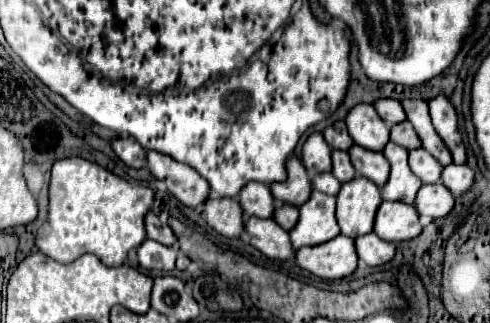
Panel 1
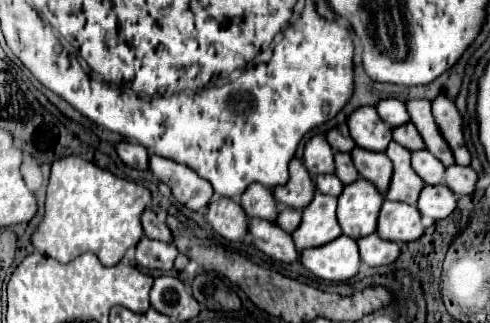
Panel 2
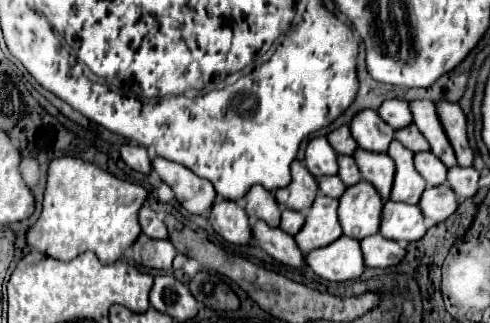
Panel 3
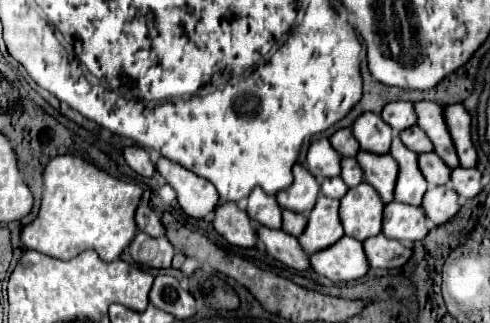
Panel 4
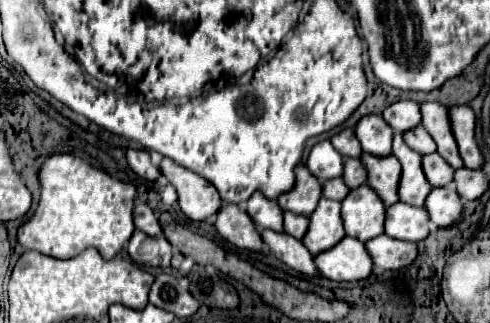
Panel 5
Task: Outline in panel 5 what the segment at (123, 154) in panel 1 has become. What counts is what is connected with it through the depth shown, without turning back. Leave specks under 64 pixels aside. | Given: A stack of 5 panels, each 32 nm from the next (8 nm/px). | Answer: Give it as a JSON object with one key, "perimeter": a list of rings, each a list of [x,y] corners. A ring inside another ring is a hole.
{"perimeter":[[[128,150],[128,164],[138,176],[146,180],[158,180],[160,176],[160,168],[152,164],[150,152],[146,150]]]}

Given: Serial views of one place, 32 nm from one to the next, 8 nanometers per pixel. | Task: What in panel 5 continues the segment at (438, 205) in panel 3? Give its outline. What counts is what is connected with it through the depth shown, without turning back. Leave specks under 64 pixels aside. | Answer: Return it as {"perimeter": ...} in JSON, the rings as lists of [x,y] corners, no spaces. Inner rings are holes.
{"perimeter":[[[452,186],[434,188],[426,200],[426,210],[432,224],[438,228],[452,228],[462,220],[462,200]]]}

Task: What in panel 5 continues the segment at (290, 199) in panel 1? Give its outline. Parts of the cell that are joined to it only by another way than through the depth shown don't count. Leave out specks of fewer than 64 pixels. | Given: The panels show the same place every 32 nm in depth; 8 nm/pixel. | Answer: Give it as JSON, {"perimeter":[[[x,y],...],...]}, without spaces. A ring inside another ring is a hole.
{"perimeter":[[[298,166],[294,190],[288,194],[282,194],[278,198],[278,204],[286,212],[310,216],[316,210],[320,196],[322,196],[322,184],[308,172],[306,166]]]}

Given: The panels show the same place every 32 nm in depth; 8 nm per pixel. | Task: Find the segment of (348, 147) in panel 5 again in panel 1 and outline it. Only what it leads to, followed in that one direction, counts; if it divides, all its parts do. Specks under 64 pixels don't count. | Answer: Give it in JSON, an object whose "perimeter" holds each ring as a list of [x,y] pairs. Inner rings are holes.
{"perimeter":[[[336,122],[334,126],[326,128],[326,130],[324,130],[324,138],[326,138],[326,142],[328,142],[334,150],[350,150],[350,146],[354,144],[354,140],[350,138],[344,122]]]}

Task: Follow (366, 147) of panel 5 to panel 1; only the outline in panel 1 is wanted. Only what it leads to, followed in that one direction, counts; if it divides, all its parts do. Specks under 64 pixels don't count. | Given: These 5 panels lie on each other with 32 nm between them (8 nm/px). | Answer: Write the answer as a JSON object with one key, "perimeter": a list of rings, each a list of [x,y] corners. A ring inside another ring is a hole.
{"perimeter":[[[358,104],[346,116],[346,126],[352,140],[368,150],[382,152],[384,146],[390,142],[390,128],[380,120],[374,106]]]}

